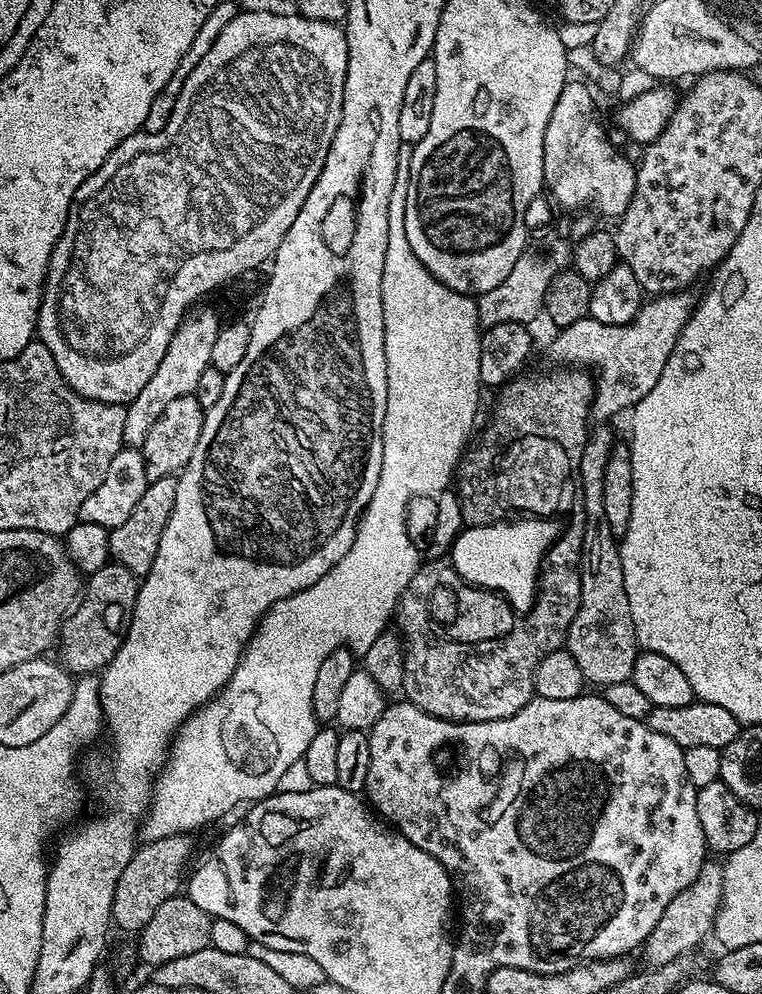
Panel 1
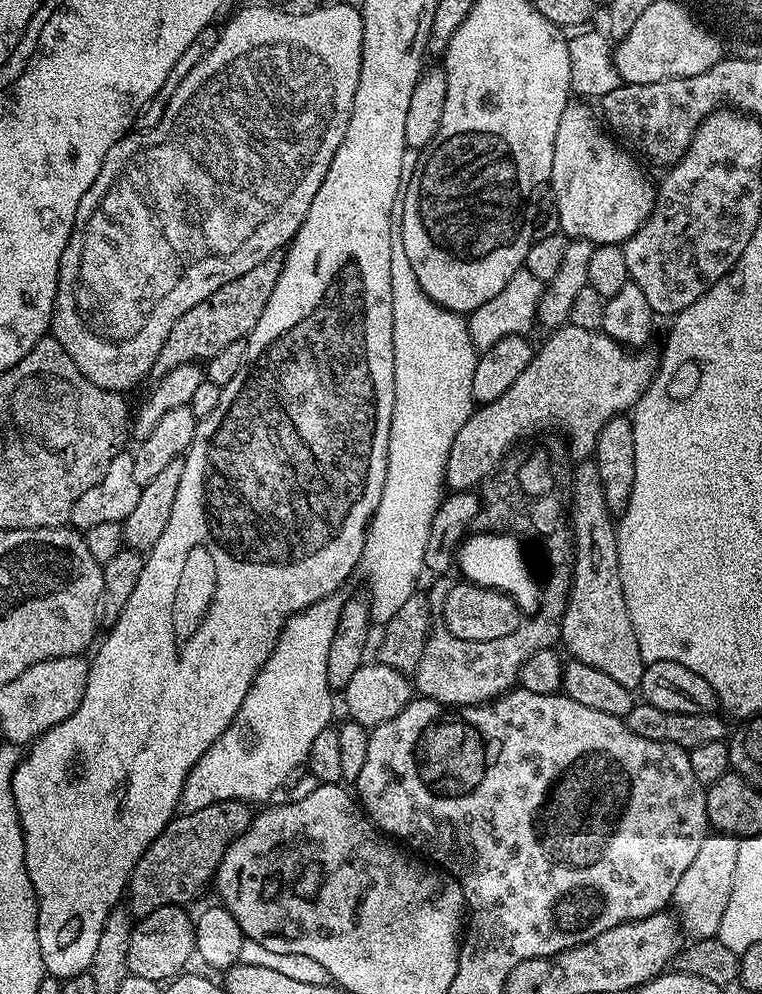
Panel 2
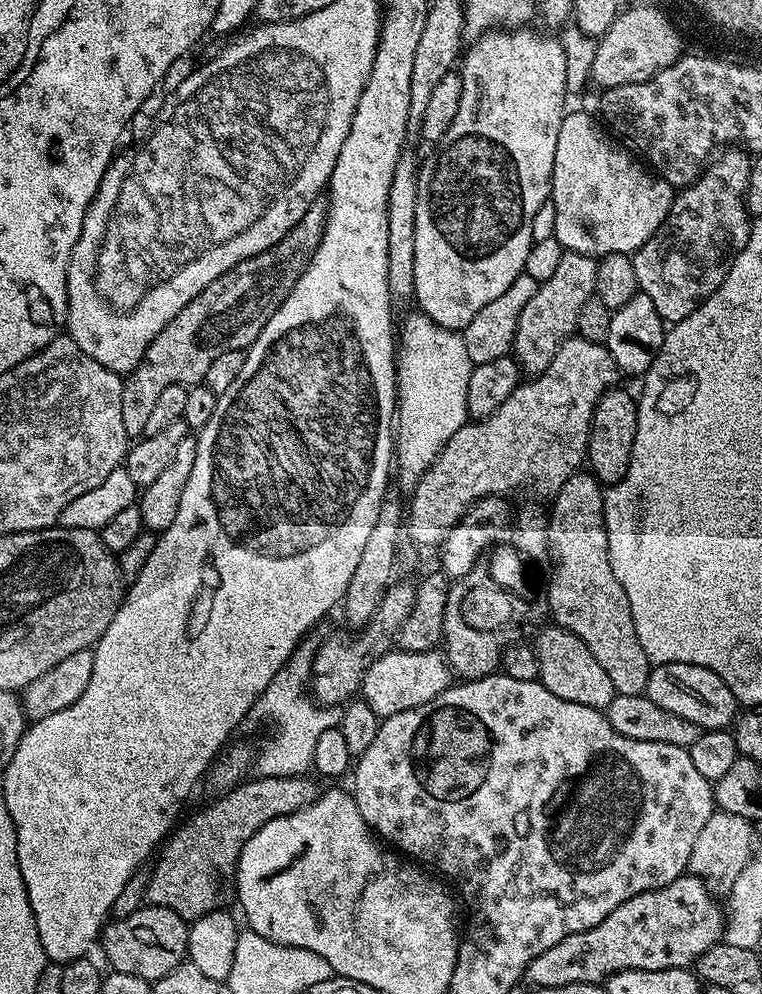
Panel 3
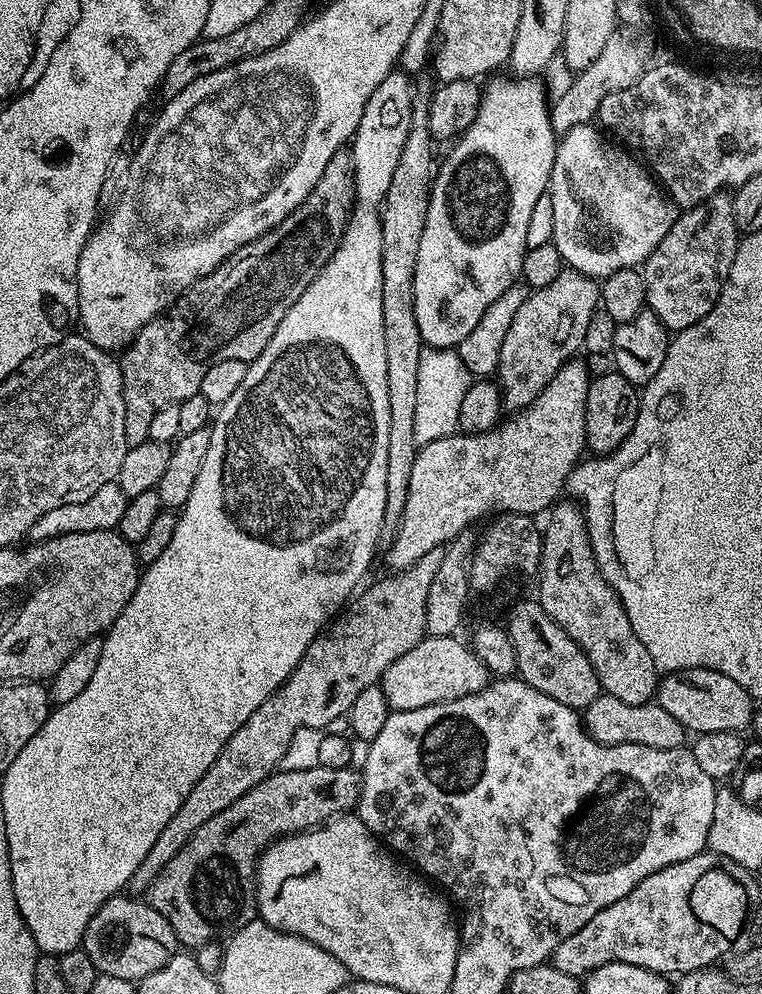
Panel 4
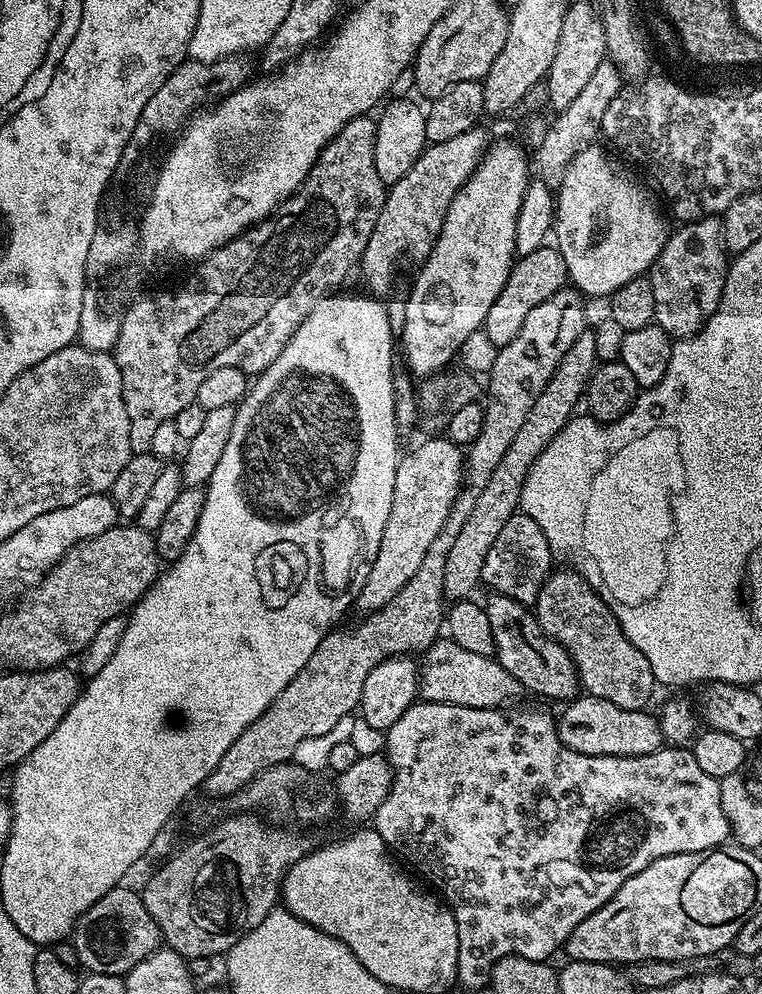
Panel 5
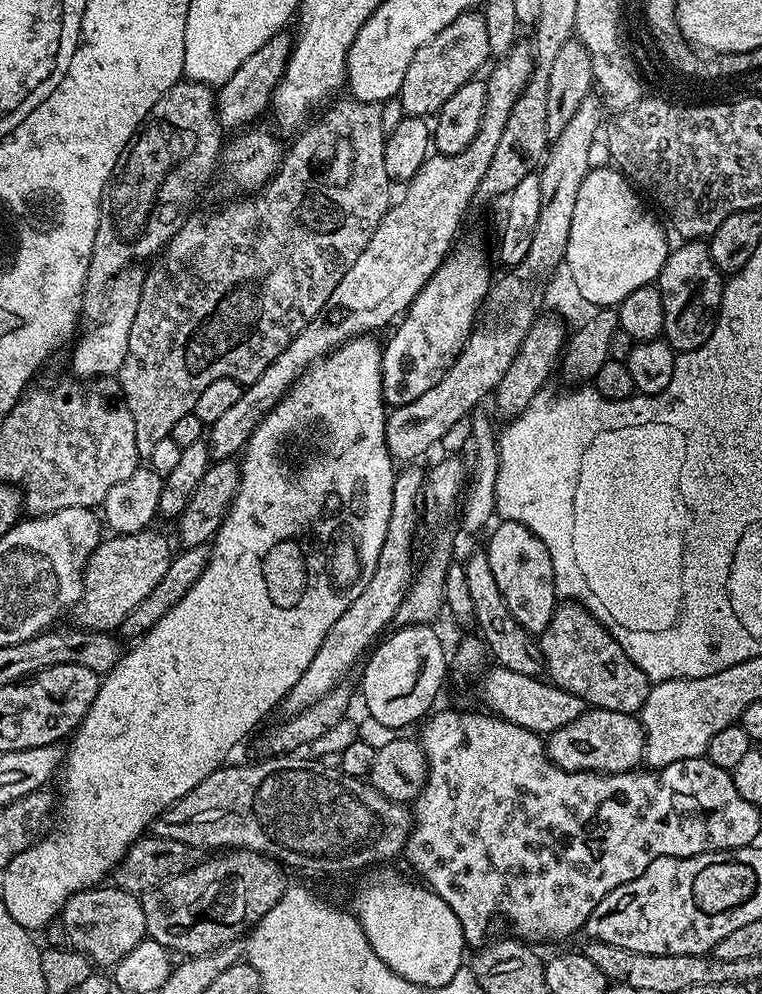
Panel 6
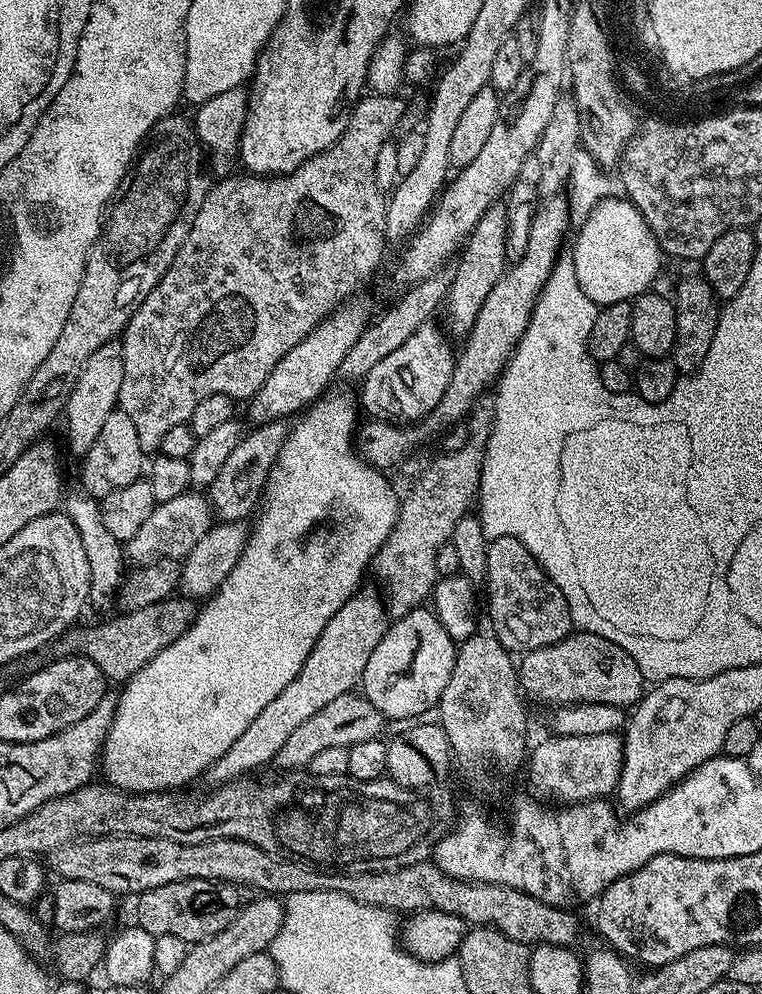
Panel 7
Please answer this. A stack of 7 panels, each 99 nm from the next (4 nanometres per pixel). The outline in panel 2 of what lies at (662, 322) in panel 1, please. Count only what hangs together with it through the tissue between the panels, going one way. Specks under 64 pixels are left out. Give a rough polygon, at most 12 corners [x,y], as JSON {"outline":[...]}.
{"outline":[[564,323],[458,430],[445,485],[500,468],[516,436],[564,431],[573,461],[631,413],[655,351]]}

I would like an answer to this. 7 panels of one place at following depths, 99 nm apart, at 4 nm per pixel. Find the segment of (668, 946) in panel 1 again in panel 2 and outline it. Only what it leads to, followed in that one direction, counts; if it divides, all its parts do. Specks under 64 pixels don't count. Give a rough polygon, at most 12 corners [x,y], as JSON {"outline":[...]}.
{"outline":[[709,834],[671,907],[685,937],[710,940],[732,893],[740,840]]}

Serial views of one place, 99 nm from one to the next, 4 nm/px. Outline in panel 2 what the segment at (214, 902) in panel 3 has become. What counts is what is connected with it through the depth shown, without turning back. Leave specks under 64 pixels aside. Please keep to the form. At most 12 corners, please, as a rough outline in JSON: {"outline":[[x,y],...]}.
{"outline":[[243,800],[173,816],[128,879],[133,917],[188,906],[251,825]]}

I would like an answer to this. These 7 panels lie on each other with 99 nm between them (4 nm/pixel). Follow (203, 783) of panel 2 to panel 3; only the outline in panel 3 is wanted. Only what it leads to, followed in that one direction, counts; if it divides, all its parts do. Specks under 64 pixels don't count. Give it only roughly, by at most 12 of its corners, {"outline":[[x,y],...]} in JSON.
{"outline":[[301,639],[252,707],[276,724],[254,756],[263,776],[299,776],[341,709],[306,685],[317,641]]}

